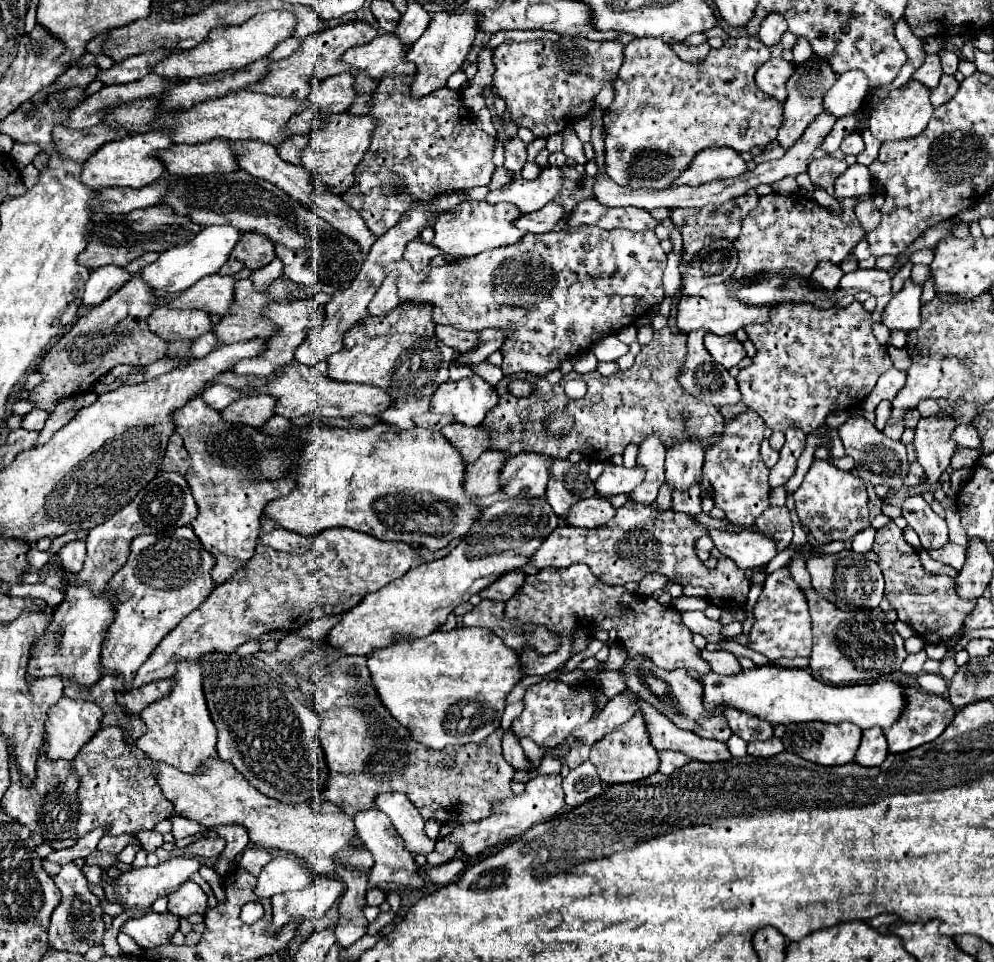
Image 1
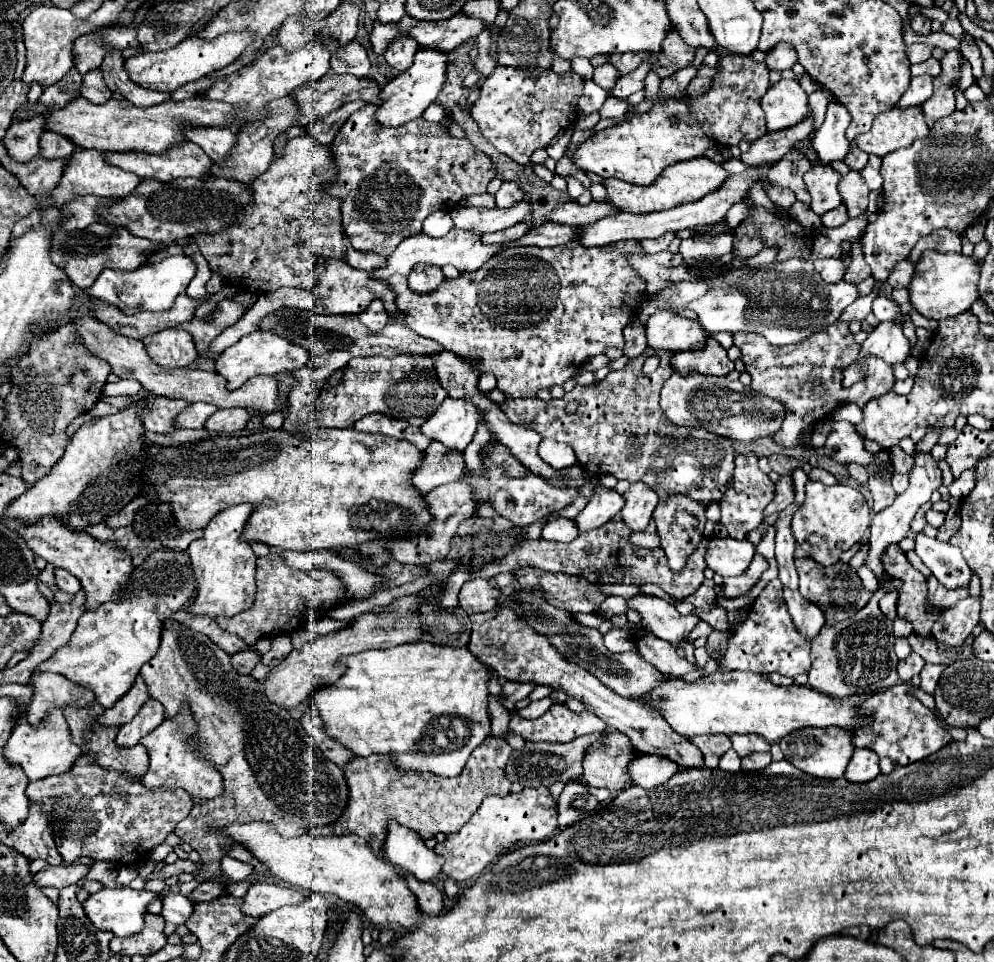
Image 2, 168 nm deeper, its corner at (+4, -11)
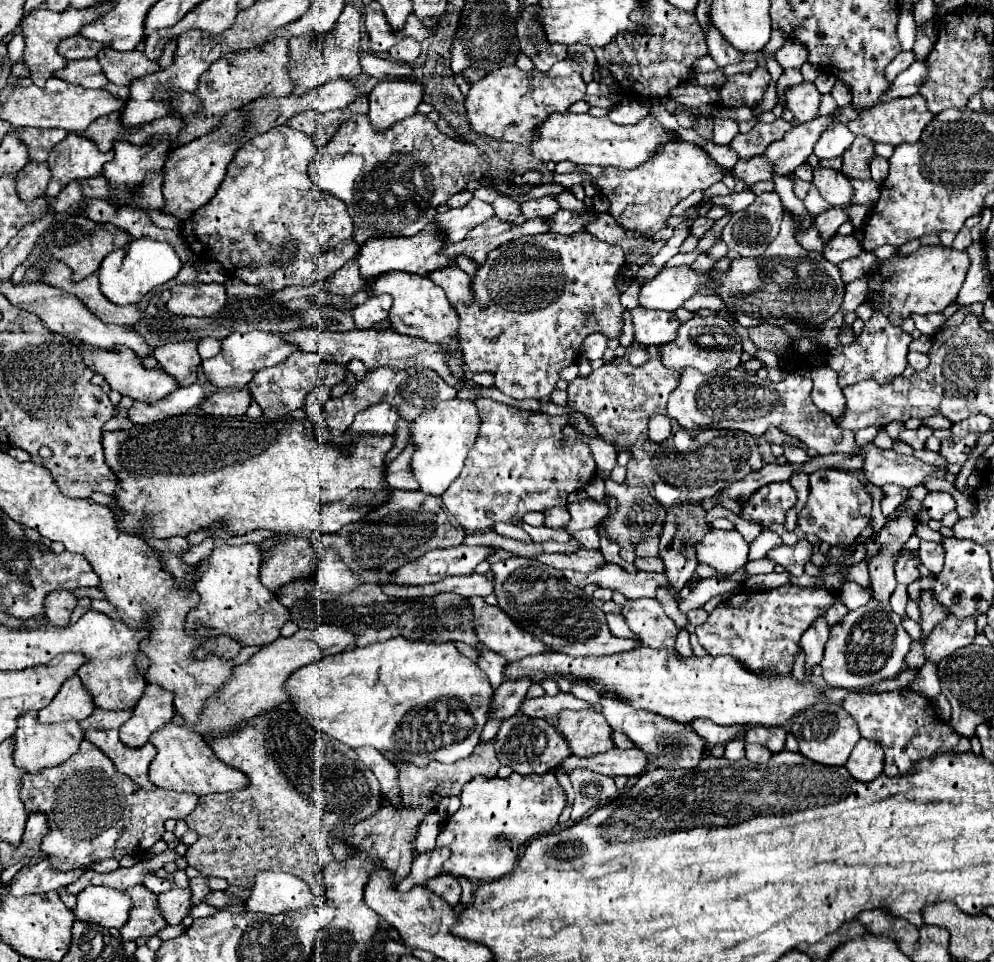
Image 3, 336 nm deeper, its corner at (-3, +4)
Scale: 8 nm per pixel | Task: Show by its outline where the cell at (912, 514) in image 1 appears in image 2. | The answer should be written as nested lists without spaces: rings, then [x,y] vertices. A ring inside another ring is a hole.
[[[923,533],[915,537],[915,543],[917,555],[923,559],[923,563],[931,569],[933,577],[937,577],[937,581],[945,589],[959,589],[971,583],[973,571],[965,563],[957,547],[953,547],[951,543],[937,541],[935,537],[927,537]]]

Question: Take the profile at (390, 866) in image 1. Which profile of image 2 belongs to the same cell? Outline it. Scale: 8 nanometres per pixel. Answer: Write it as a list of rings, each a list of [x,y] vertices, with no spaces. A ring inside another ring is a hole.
[[[413,877],[407,881],[407,885],[417,895],[419,909],[425,915],[441,915],[443,913],[445,897],[443,897],[443,891],[437,885],[433,885],[433,883],[419,883]]]

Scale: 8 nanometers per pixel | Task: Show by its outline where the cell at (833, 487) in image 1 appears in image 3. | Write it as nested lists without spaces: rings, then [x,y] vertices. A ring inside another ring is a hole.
[[[832,468],[816,470],[814,474],[810,474],[810,496],[806,506],[798,512],[798,526],[804,534],[818,536],[820,542],[846,548],[868,526],[870,510],[872,496],[866,492],[864,484],[852,472]]]

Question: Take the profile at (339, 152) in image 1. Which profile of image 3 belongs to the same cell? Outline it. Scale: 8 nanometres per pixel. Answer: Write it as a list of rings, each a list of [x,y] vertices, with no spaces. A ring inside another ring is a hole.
[[[278,126],[266,134],[254,136],[236,154],[236,162],[228,166],[224,184],[220,184],[214,198],[182,222],[180,232],[190,250],[202,260],[220,262],[230,274],[238,276],[246,284],[272,290],[320,284],[332,272],[342,268],[356,256],[360,246],[354,242],[352,218],[348,216],[346,204],[328,192],[320,192],[308,176],[308,164],[312,162],[314,152],[312,136],[290,126]]]

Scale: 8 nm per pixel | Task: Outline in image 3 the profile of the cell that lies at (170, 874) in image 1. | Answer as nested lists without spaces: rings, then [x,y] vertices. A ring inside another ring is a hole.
[[[88,886],[78,894],[74,914],[84,922],[94,922],[104,928],[122,928],[132,908],[134,902],[128,892],[108,886]]]

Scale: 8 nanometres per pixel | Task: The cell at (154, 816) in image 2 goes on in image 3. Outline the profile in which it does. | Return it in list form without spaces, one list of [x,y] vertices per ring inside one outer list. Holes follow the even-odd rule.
[[[84,740],[74,756],[54,768],[44,768],[38,774],[24,774],[22,792],[20,792],[28,812],[42,810],[48,816],[50,836],[42,840],[42,850],[52,858],[54,868],[90,868],[94,860],[100,858],[116,858],[130,854],[140,854],[142,850],[148,852],[164,834],[164,822],[168,818],[184,820],[198,804],[198,796],[192,792],[174,792],[166,788],[142,790],[132,778],[120,774],[112,760],[100,752],[92,742]]]

